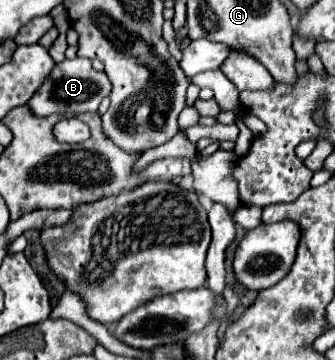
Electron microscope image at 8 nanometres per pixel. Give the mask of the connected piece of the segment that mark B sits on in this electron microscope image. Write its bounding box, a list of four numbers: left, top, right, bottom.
[27,57,111,117]

